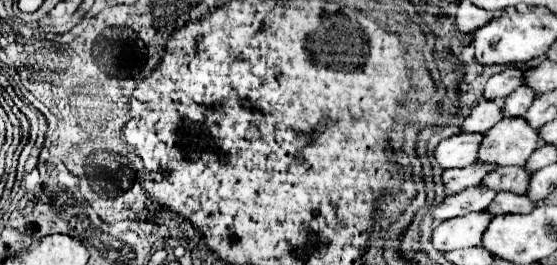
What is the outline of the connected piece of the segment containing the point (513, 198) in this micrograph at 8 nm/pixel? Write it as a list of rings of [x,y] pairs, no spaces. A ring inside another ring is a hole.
[[[500,192],[500,194],[496,194],[494,202],[490,202],[490,206],[484,212],[490,214],[490,216],[498,216],[498,214],[526,214],[526,212],[532,212],[534,206],[536,206],[536,202],[528,200],[526,194]]]

